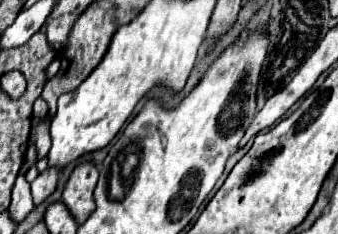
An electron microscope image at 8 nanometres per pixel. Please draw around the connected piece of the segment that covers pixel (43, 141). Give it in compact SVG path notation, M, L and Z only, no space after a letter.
M42 122L35 126L34 134L32 130L32 135L37 146L37 161L45 157L51 147L51 138L49 134L50 123Z

